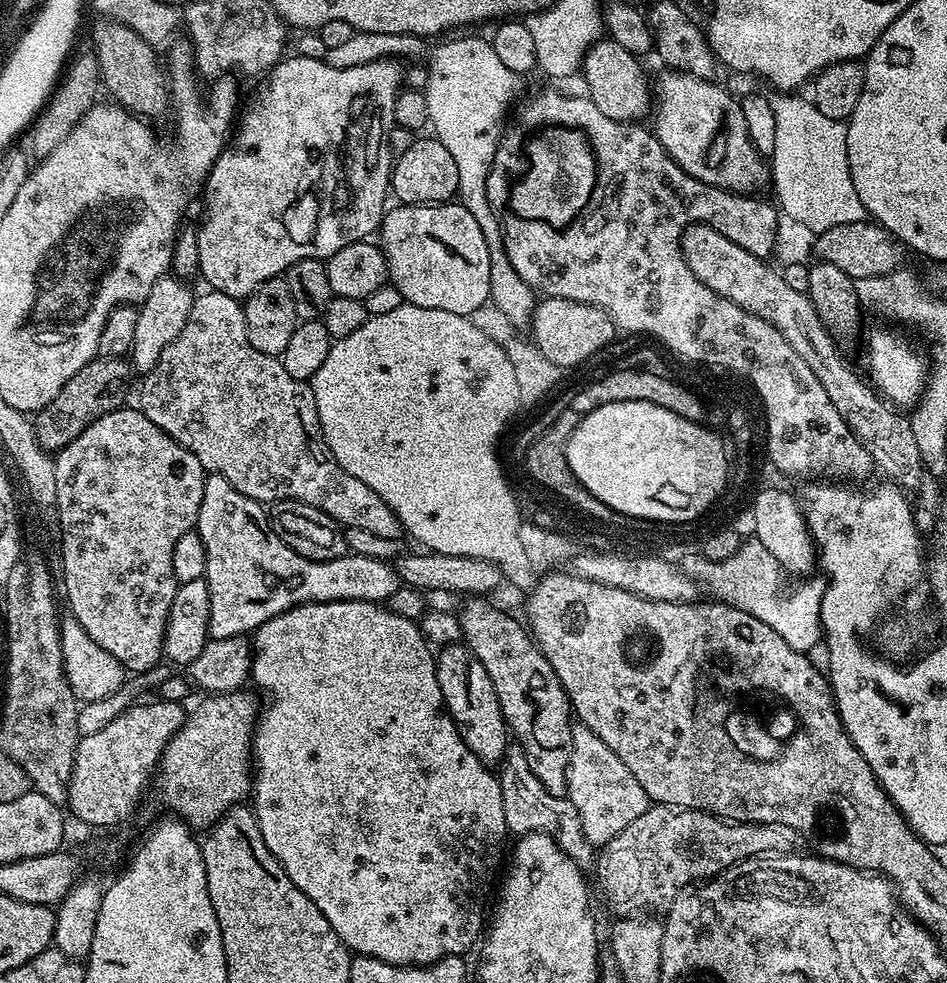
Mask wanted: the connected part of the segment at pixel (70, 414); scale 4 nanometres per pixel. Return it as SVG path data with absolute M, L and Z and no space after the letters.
M97 358L82 366L82 370L78 370L78 374L74 374L74 378L70 378L70 382L66 382L66 386L62 386L62 390L58 390L54 398L50 398L47 406L35 413L36 443L43 451L55 454L70 442L74 442L74 438L78 438L78 434L82 434L86 426L102 418L102 414L110 414L127 401L124 399L128 396L128 383L131 382L132 376L134 377L133 369L124 358Z

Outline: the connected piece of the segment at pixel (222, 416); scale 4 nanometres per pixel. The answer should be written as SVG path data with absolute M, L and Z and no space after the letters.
M204 290L201 296L199 293L190 306L190 318L186 322L186 326L182 326L182 334L178 334L178 338L174 338L174 342L170 342L170 346L166 346L166 350L162 350L162 358L158 358L154 370L146 373L143 380L144 385L140 388L140 401L138 401L140 411L146 414L146 418L150 418L150 422L154 422L154 426L158 426L166 434L170 434L170 438L174 438L183 448L190 450L190 454L194 454L194 458L198 458L198 462L202 462L205 473L226 478L226 482L230 482L230 486L234 486L234 490L255 500L261 502L275 502L277 500L306 502L325 512L331 520L335 520L344 528L361 528L362 530L370 530L370 534L378 534L382 538L401 539L400 519L393 514L390 506L386 506L386 502L382 502L382 498L378 498L378 494L374 494L374 490L370 490L366 486L366 482L358 482L358 478L354 478L349 472L346 472L329 450L328 443L324 440L320 429L320 419L311 383L306 380L290 378L290 374L286 374L284 369L283 359L270 354L262 354L262 350L254 350L254 346L250 346L250 338L246 338L244 306L237 297L227 296L215 290Z

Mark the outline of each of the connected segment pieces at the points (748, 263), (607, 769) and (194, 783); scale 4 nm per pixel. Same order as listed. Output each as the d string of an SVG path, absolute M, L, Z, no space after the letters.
M693 222L683 229L680 234L680 249L690 270L694 270L694 274L705 286L734 302L739 308L746 308L763 320L769 320L782 334L782 338L794 346L798 358L802 358L802 362L814 370L818 382L822 382L822 390L826 390L834 410L842 414L846 426L870 454L873 465L879 471L881 468L891 483L898 484L905 490L919 486L920 479L925 478L926 472L920 463L911 419L889 404L875 388L866 383L861 373L860 377L840 357L835 341L822 326L818 310L814 310L814 302L810 302L807 292L793 290L786 283L783 271L776 269L775 272L768 265L767 259L750 254L750 250L738 246L738 242L730 242L726 234L714 230L708 224Z
M579 722L573 723L571 728L565 793L579 816L583 836L594 848L601 848L612 841L652 804L634 774L627 770L626 764L614 754L614 750Z
M239 690L235 692L221 692L219 694L209 695L208 700L204 700L197 706L193 712L187 713L184 724L179 730L172 733L172 737L168 739L168 745L164 748L163 754L160 756L160 762L158 765L158 775L155 777L156 788L160 791L160 800L169 808L169 813L175 814L179 819L183 820L189 828L193 830L207 830L220 819L221 816L225 816L230 809L237 807L241 803L240 800L249 795L250 789L254 783L254 733L256 731L256 725L258 723L258 708L256 712L256 700L251 696L247 690Z

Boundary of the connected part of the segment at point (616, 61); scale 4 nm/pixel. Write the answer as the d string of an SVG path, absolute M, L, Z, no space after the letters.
M600 38L584 55L582 75L588 99L606 114L606 118L623 120L625 122L643 121L643 116L649 115L654 104L654 92L648 89L648 76L644 73L641 61L630 50L618 46L610 38Z

